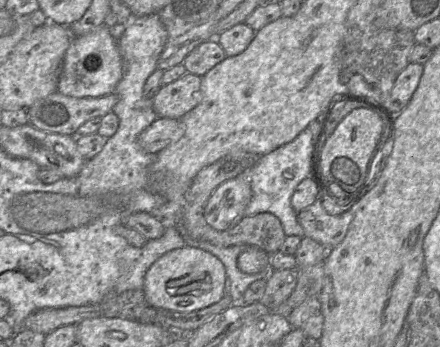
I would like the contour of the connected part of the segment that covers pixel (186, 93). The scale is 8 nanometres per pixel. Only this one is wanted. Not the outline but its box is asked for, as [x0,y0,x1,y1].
[153,73,201,119]

